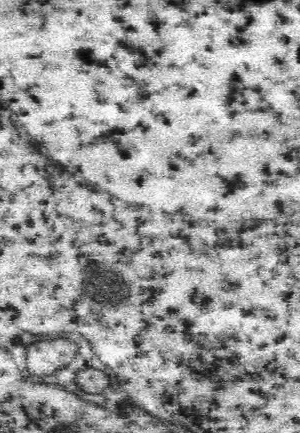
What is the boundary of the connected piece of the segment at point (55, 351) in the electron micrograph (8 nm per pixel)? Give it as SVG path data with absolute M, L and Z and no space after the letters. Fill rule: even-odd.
M41 340L29 346L27 366L33 374L57 374L79 358L80 348L73 340Z

